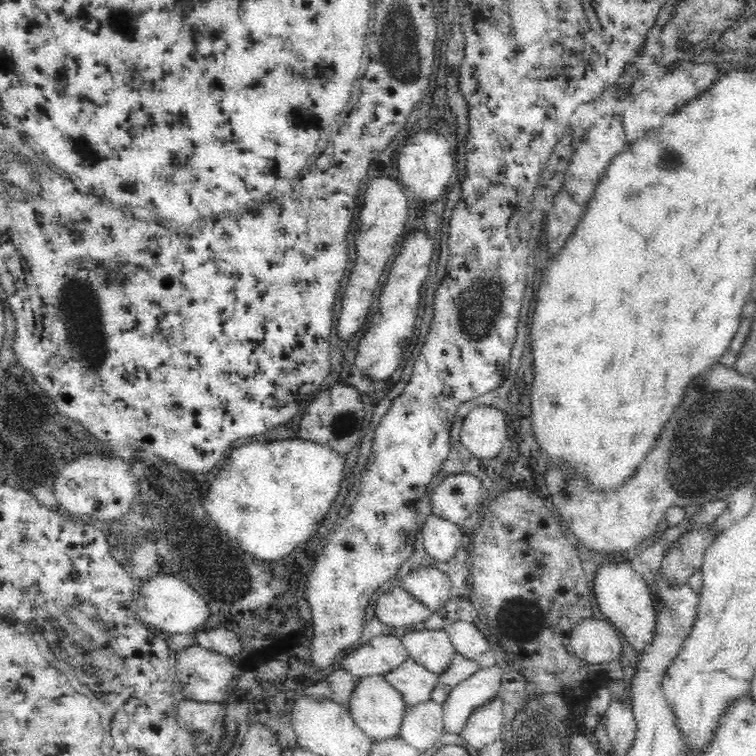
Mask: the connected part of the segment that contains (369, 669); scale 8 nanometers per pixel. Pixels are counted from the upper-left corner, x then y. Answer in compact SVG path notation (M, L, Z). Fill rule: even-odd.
M389 631L347 651L341 665L344 670L361 679L374 673L386 674L386 671L406 660L408 655L401 638Z

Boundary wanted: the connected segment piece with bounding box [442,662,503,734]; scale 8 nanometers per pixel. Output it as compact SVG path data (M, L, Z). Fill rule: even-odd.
M496 662L479 666L472 676L452 688L442 704L444 730L460 734L468 715L498 694L502 674Z

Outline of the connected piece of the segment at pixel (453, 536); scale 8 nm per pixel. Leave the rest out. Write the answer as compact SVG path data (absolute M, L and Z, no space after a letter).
M432 513L426 517L421 531L424 538L423 545L432 559L437 562L454 558L462 540L461 526Z

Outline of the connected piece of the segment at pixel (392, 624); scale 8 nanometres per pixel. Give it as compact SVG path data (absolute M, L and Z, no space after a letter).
M400 584L380 594L374 607L375 615L390 629L412 626L414 622L420 622L432 614L430 608L414 598Z

